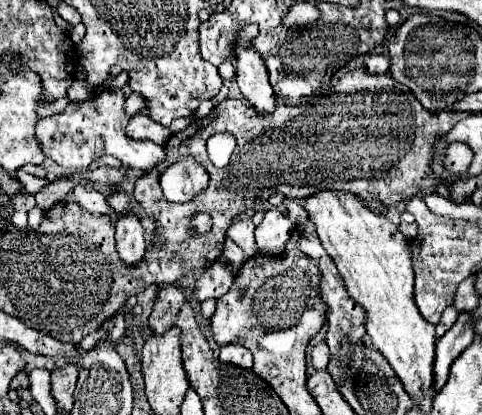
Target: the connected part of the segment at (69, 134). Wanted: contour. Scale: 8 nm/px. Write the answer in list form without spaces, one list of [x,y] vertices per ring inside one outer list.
[[[101,90],[83,102],[69,102],[67,108],[55,116],[41,120],[37,136],[43,140],[45,154],[71,172],[85,172],[89,164],[105,154],[119,158],[129,168],[151,170],[157,166],[165,152],[163,146],[150,140],[133,140],[125,134],[125,128],[133,116],[125,112],[123,90]]]

